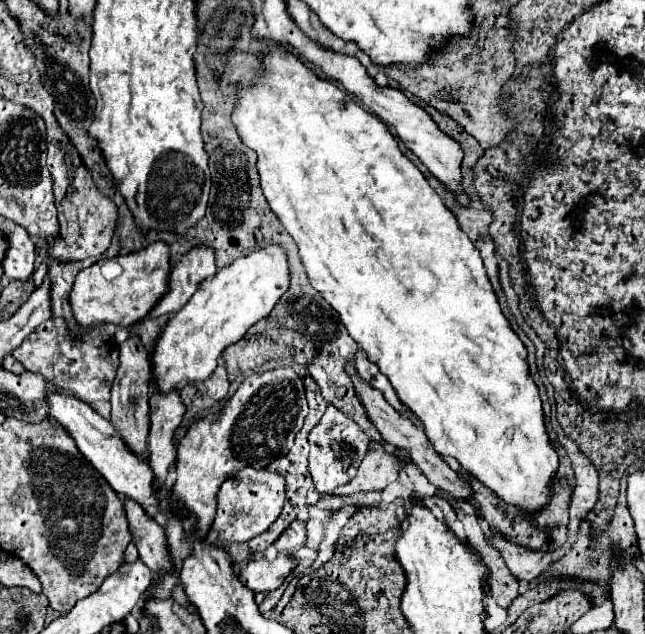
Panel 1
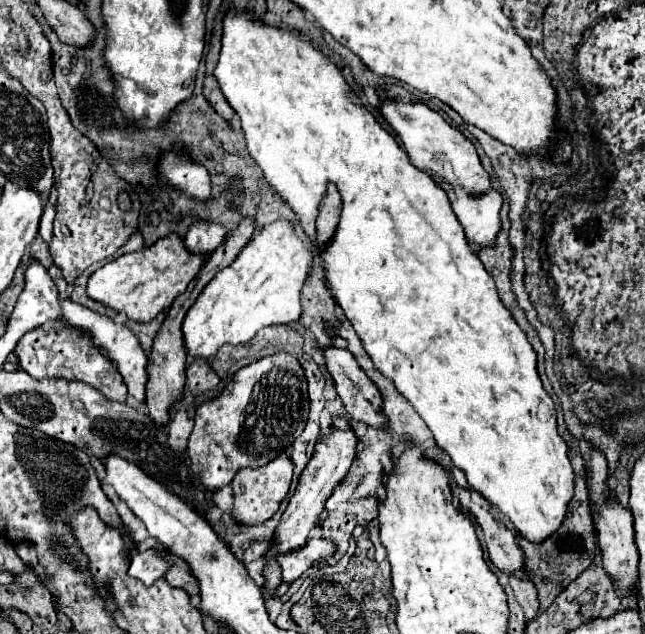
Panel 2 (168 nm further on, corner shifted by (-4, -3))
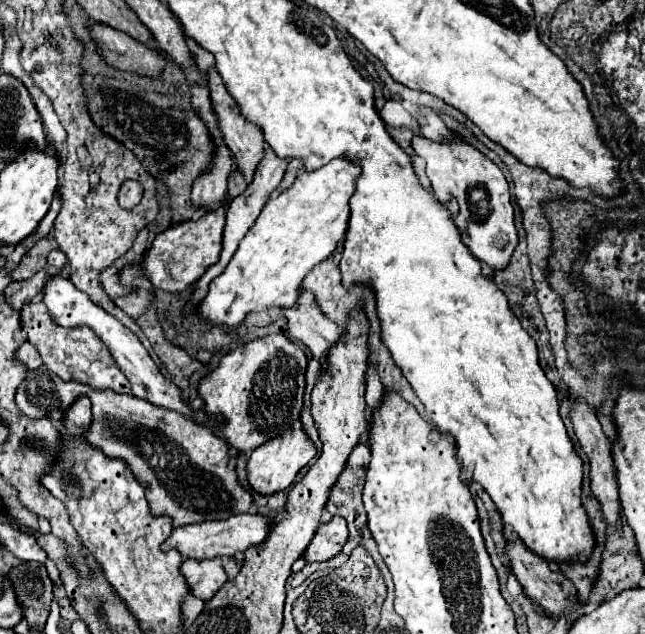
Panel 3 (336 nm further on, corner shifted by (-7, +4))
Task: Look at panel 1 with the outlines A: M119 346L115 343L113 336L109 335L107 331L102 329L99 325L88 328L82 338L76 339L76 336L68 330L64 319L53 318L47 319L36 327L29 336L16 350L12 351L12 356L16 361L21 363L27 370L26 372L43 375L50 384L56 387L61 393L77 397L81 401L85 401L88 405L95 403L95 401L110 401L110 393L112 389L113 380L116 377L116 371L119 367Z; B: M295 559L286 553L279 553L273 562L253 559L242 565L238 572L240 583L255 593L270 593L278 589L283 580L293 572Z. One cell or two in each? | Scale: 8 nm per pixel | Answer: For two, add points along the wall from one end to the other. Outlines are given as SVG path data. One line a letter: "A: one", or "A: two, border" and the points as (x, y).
A: one
B: one

